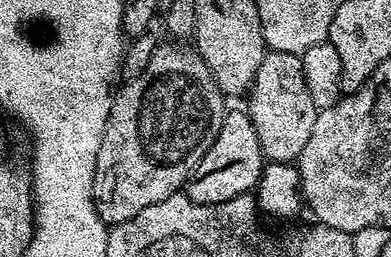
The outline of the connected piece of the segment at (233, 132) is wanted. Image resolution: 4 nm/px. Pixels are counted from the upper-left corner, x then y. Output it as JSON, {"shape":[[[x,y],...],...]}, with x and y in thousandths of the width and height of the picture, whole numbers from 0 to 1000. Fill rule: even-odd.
{"shape":[[[581,428],[563,486],[563,518],[552,518],[552,549],[542,549],[542,580],[522,595],[512,642],[476,708],[471,751],[504,790],[593,782],[593,767],[614,767],[657,732],[673,646],[675,607],[665,549],[655,533],[655,502],[637,444],[627,428]]]}

